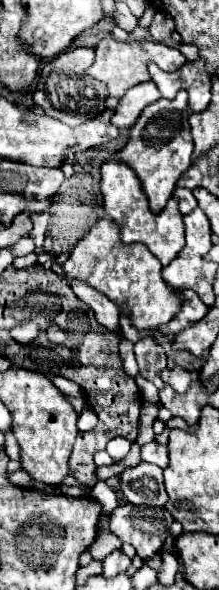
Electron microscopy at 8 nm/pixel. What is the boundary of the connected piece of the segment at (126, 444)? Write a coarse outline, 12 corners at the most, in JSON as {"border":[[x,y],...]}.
{"border":[[124,437],[108,441],[106,451],[112,459],[124,459],[132,443]]}

